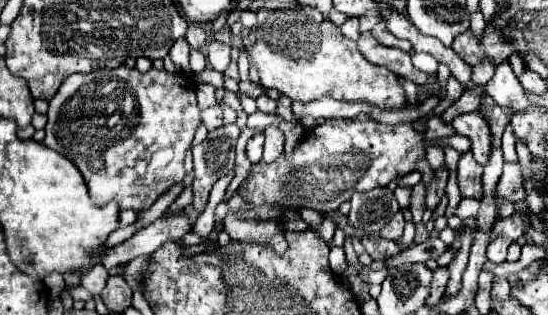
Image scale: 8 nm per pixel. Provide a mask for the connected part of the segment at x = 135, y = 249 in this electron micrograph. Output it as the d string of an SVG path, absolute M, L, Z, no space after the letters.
M172 214L170 218L160 218L156 220L154 224L138 230L132 238L128 238L126 242L110 248L100 264L106 268L106 270L112 270L112 268L118 268L118 266L124 266L126 262L134 260L136 256L142 256L142 254L154 254L164 242L176 242L180 240L184 234L190 232L190 222L180 214Z

